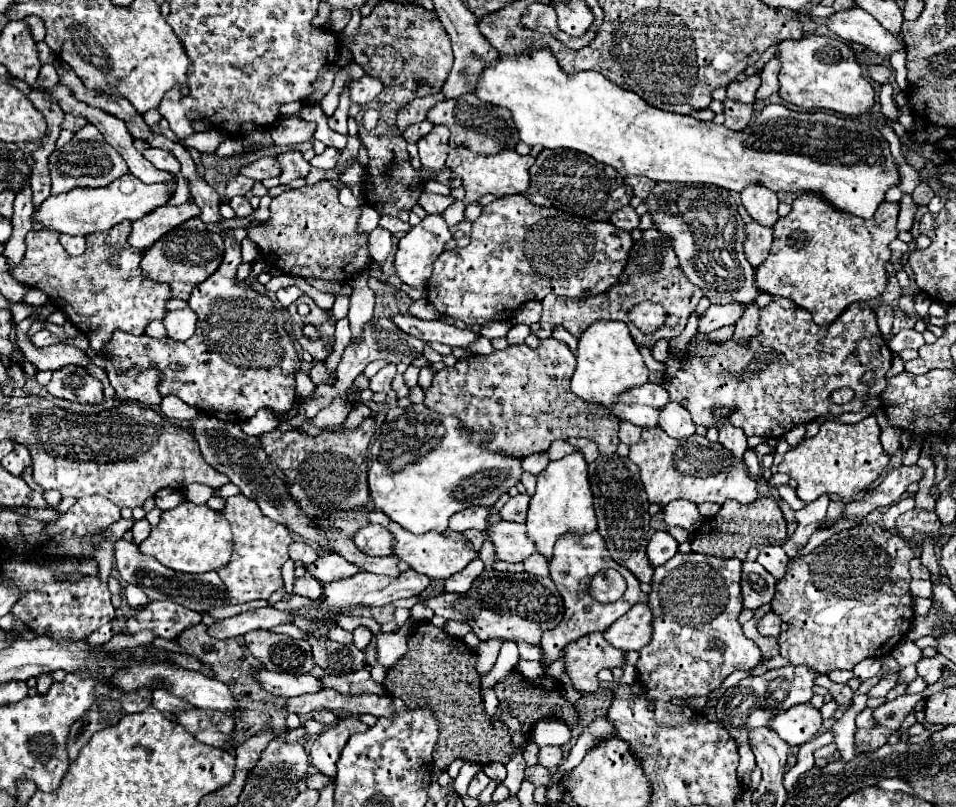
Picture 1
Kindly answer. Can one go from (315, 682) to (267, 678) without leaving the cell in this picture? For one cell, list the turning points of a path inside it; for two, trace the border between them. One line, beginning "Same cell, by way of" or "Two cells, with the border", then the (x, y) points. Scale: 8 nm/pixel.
Same cell, by way of (304, 686)

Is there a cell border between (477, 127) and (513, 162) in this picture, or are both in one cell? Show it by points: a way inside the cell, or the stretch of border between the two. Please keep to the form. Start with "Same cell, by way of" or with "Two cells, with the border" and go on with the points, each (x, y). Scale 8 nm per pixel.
Two cells, with the border (452, 148), (466, 145), (477, 153), (485, 155), (499, 153), (503, 149), (515, 148)

